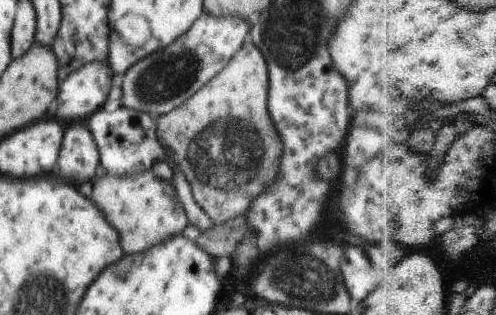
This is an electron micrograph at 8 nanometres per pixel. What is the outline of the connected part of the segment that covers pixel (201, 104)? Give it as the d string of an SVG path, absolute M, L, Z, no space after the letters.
M249 40L243 44L231 62L209 81L209 84L205 84L199 92L195 92L187 102L183 102L175 110L156 119L159 144L165 149L170 162L177 164L179 172L187 179L197 204L207 216L213 218L215 225L225 224L225 221L233 220L233 217L245 215L253 198L261 196L263 190L269 188L277 178L283 144L267 110L267 90L269 90L267 62L259 52L259 48L255 48L253 40L252 42Z

